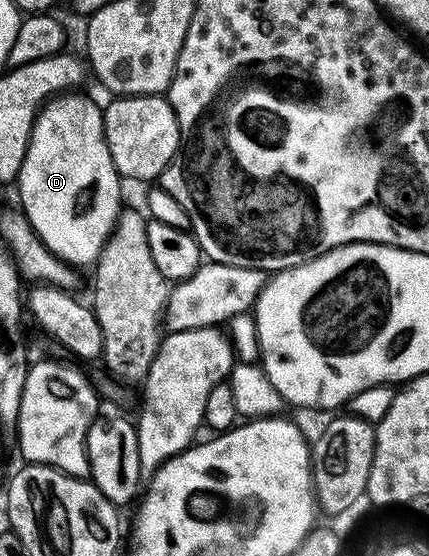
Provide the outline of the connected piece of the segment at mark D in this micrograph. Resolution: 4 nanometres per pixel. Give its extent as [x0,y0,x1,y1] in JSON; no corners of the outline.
[17,92,123,268]

